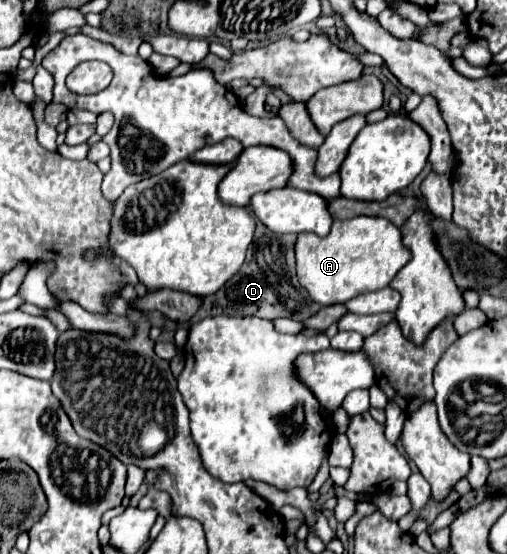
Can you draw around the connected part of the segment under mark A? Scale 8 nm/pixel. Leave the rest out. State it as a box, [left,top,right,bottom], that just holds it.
[296,216,410,306]

